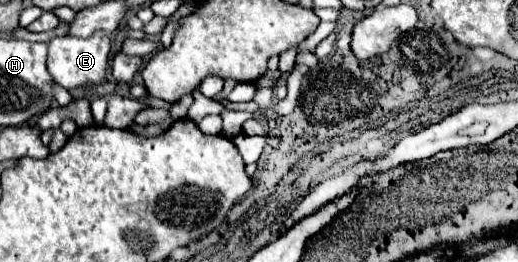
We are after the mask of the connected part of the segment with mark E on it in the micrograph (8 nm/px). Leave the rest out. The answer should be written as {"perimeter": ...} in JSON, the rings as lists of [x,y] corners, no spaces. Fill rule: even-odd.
{"perimeter":[[[95,32],[89,38],[75,38],[75,36],[63,36],[53,38],[49,42],[49,58],[47,68],[57,84],[71,90],[85,84],[101,84],[107,74],[107,58],[109,58],[109,46],[111,40],[105,32]]]}

